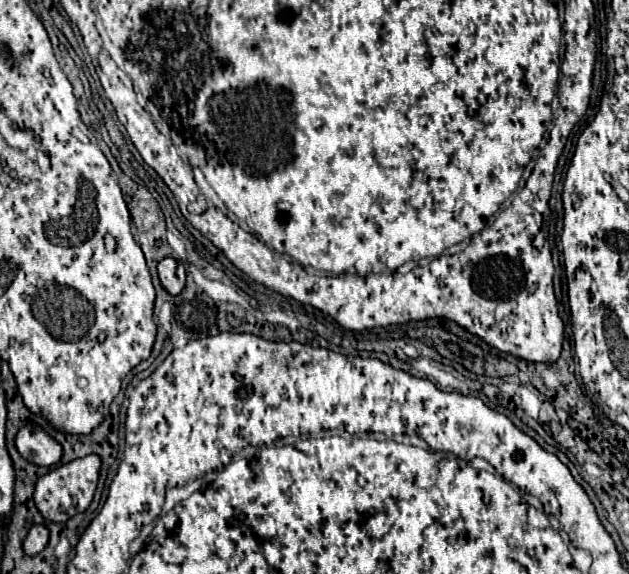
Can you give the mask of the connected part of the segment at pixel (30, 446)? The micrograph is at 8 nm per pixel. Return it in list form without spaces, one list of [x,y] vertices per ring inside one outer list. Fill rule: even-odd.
[[[26,425],[16,435],[16,447],[24,459],[50,467],[62,457],[62,445],[38,425]]]

